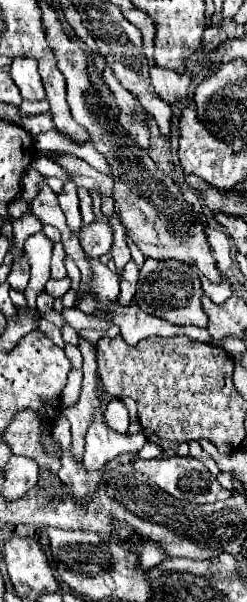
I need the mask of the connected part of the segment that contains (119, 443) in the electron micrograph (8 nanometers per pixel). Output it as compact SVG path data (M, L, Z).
M103 396L101 400L105 400L105 404L101 404L101 408L97 408L93 422L91 422L91 426L87 428L87 434L85 434L83 466L87 470L99 470L119 454L139 452L143 448L143 444L147 442L143 432L133 434L133 436L125 436L125 434L111 430L103 420L103 414L105 414L111 398Z

